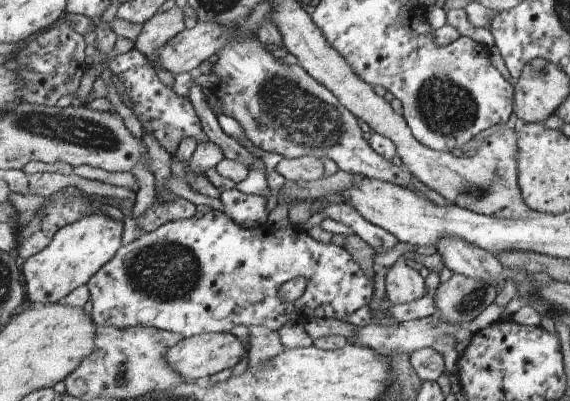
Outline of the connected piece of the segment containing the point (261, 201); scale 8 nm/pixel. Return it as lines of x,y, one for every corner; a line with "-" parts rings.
238,188
226,190
221,194
225,213
239,226
254,229
266,225
266,198
244,194

